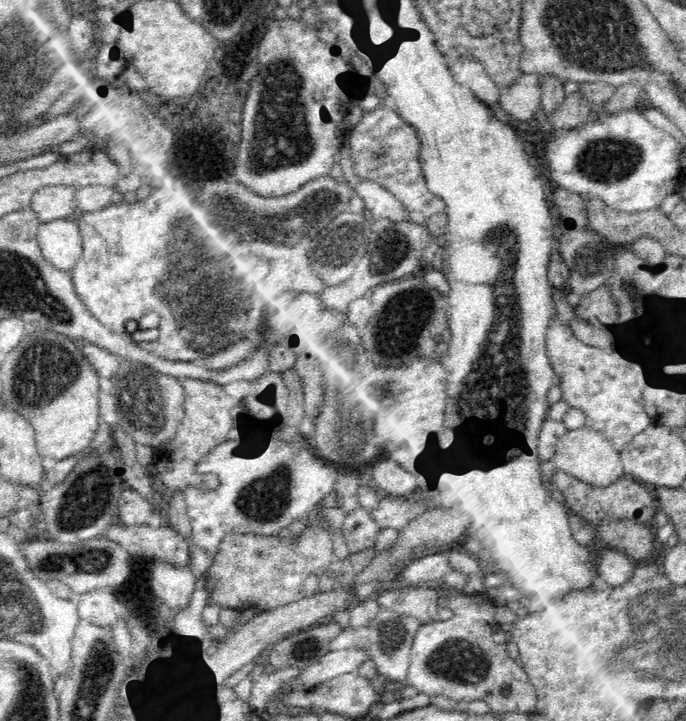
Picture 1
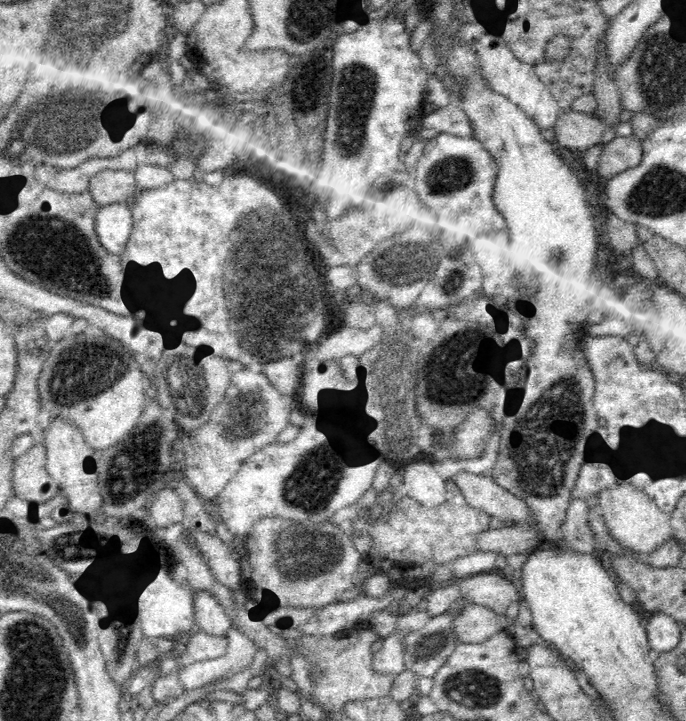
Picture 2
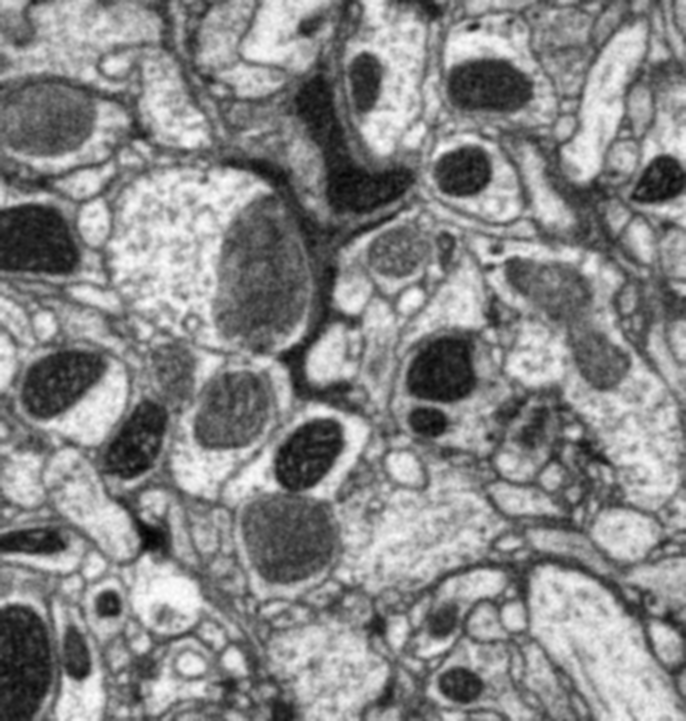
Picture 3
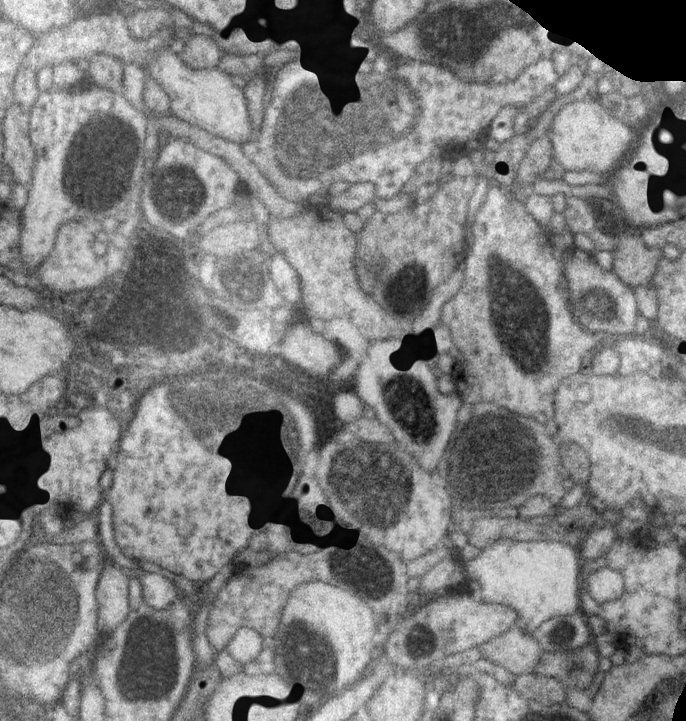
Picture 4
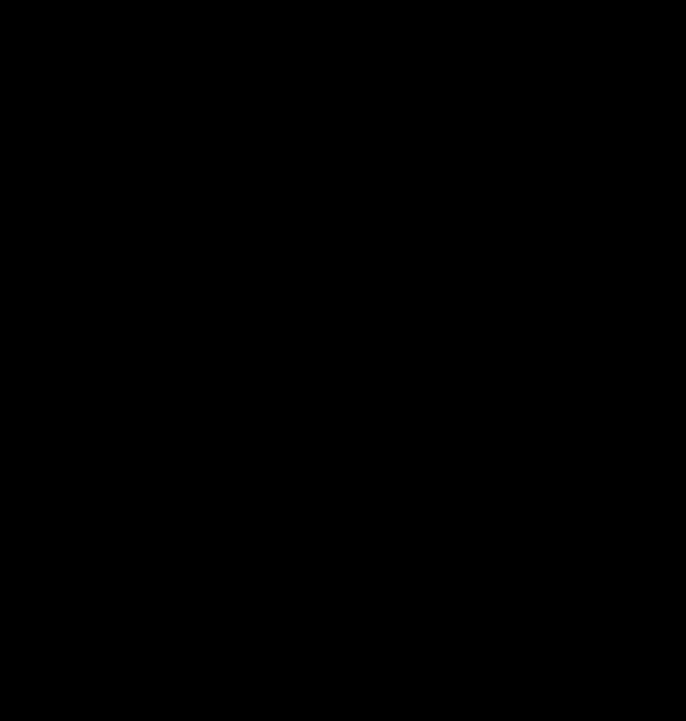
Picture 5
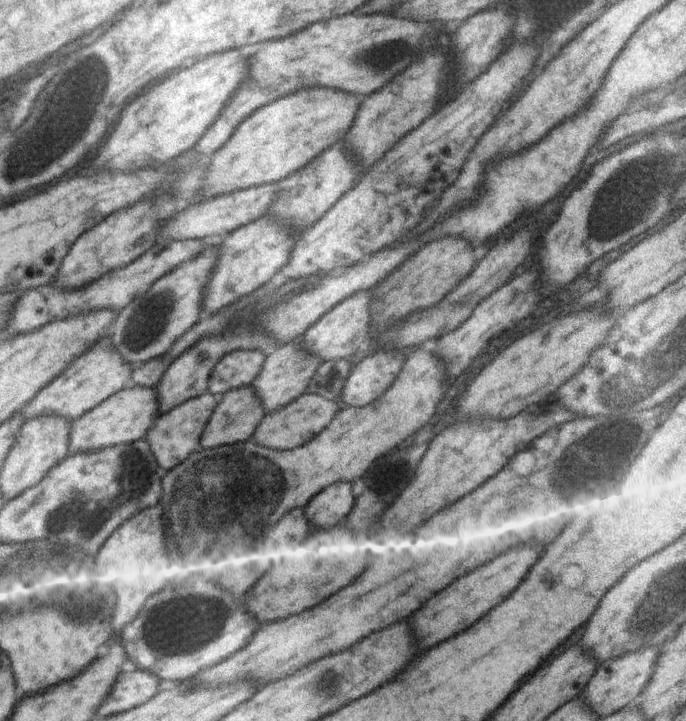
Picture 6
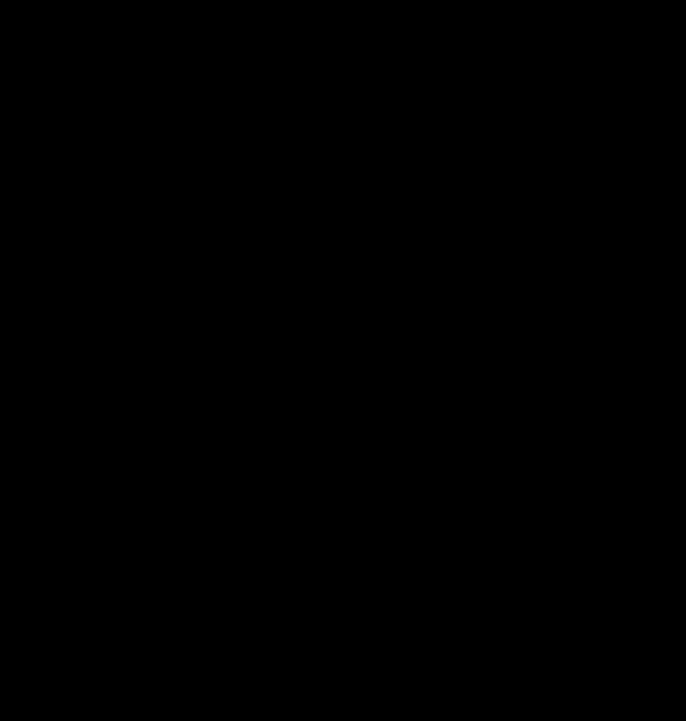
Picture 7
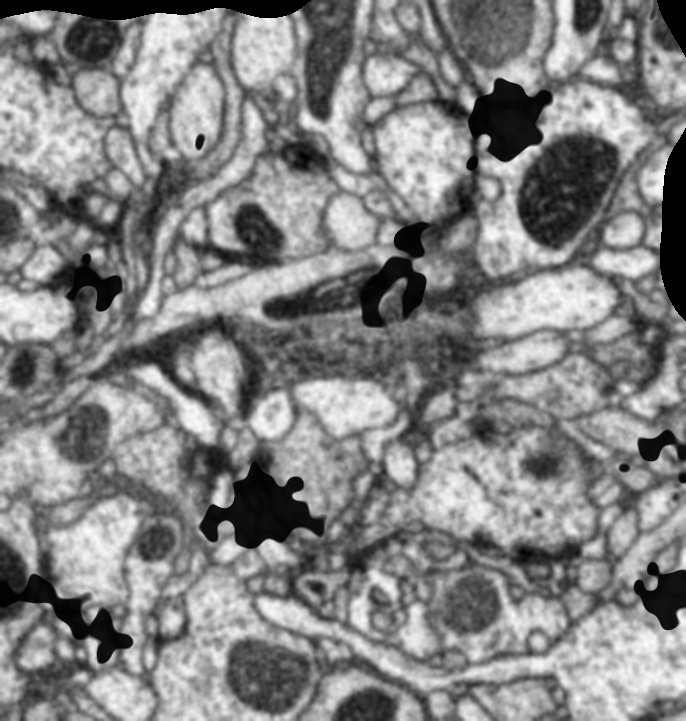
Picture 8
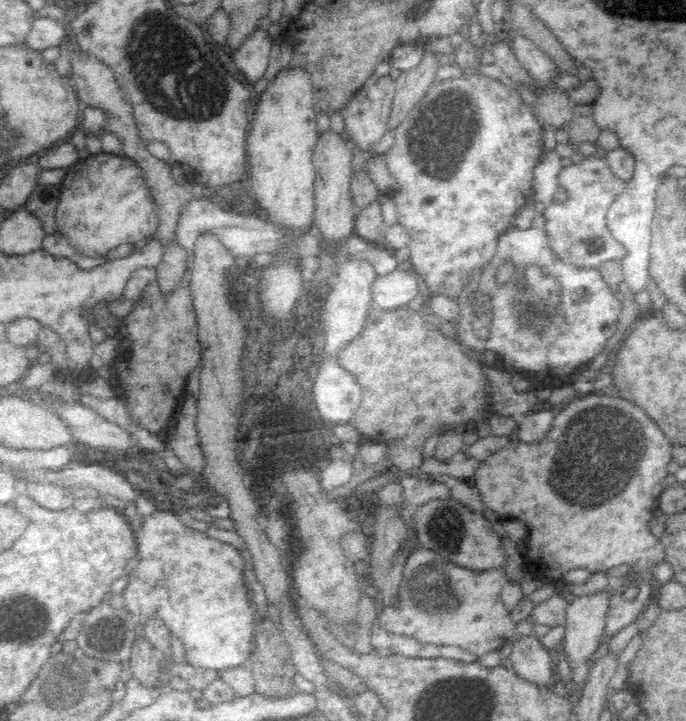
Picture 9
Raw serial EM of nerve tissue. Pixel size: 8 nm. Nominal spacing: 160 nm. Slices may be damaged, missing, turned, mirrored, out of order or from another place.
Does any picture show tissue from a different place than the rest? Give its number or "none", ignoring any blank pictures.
6

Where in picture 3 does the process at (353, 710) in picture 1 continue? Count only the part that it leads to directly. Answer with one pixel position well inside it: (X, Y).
(385, 720)

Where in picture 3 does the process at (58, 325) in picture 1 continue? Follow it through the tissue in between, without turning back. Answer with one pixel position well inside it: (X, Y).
(26, 234)

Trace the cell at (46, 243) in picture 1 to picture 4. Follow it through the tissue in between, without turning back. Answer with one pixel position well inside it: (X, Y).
(159, 592)

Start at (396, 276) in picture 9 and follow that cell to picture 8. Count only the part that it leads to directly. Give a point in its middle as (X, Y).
(399, 464)

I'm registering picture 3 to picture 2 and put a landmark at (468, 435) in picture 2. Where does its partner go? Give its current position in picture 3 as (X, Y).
(460, 432)

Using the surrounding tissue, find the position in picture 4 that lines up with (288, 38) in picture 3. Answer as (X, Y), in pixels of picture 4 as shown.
(16, 346)

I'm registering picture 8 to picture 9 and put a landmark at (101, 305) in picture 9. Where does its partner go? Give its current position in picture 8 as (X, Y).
(329, 155)

